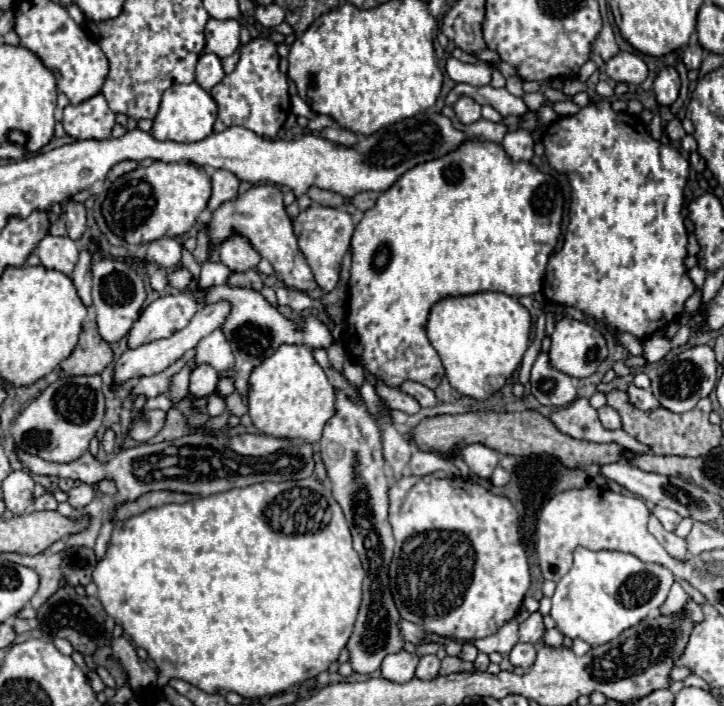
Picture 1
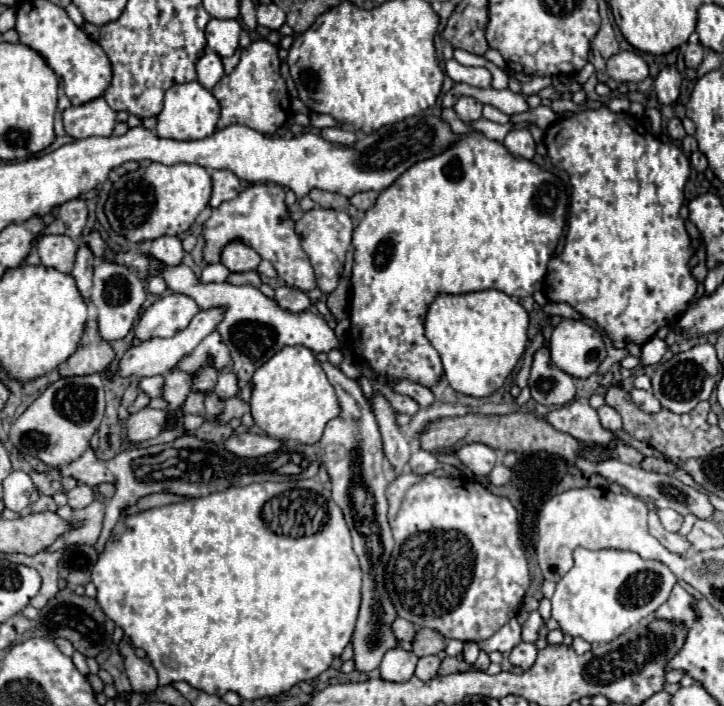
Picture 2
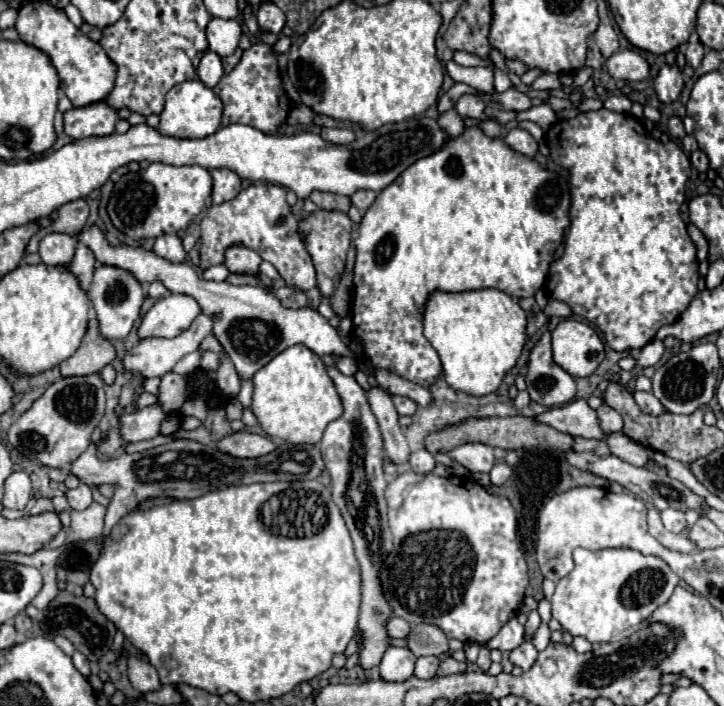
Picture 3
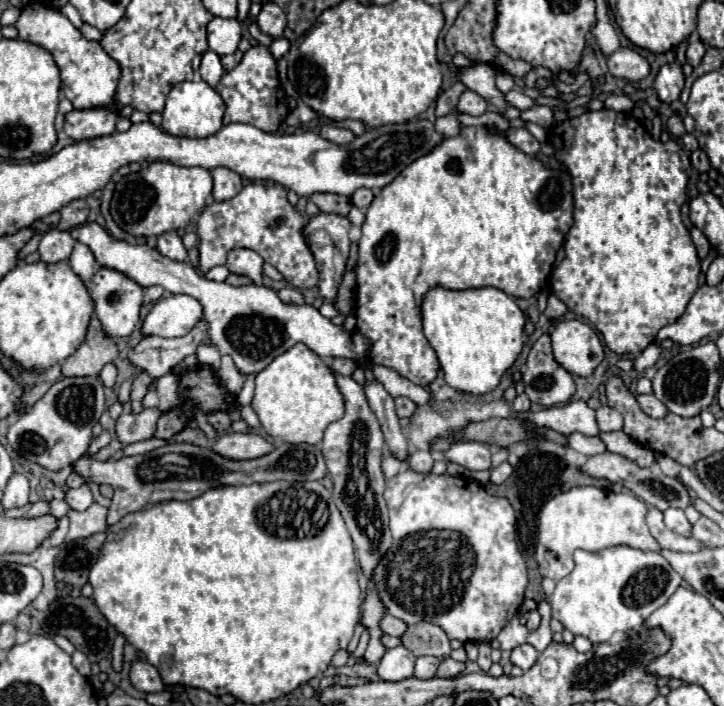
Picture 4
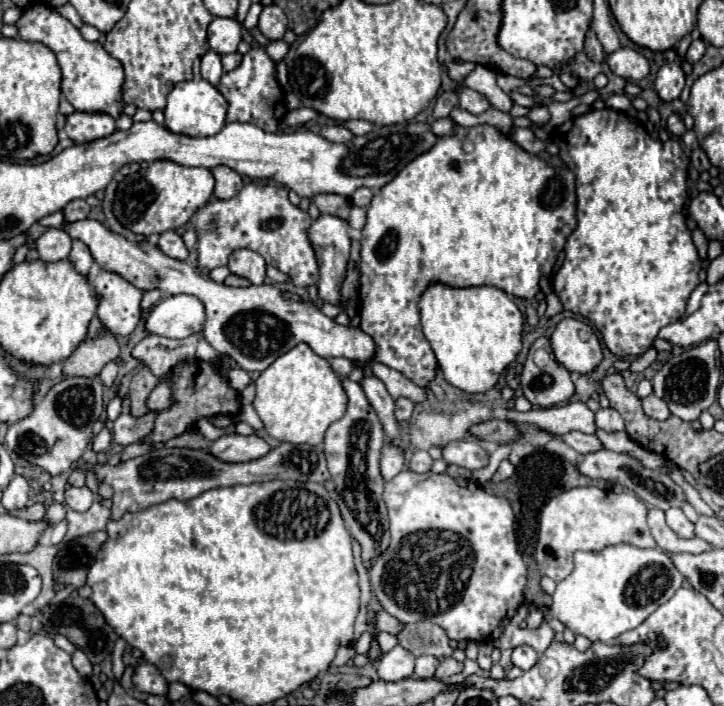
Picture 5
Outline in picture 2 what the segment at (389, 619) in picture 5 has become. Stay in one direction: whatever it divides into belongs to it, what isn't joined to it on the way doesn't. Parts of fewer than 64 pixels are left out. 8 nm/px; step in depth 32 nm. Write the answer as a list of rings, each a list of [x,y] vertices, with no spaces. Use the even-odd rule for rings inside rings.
[[[398,618],[396,624],[392,624],[392,628],[396,628],[396,636],[400,636],[400,640],[408,640],[414,642],[416,636],[416,626],[404,618]]]

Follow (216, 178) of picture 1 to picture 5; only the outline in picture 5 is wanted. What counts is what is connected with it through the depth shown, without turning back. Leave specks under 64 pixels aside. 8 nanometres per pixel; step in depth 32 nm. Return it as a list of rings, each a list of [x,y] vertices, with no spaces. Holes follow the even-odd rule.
[[[216,166],[216,168],[212,168],[212,174],[214,174],[214,180],[216,180],[214,196],[218,200],[228,200],[228,198],[236,196],[240,192],[240,188],[244,186],[242,176],[228,166]]]

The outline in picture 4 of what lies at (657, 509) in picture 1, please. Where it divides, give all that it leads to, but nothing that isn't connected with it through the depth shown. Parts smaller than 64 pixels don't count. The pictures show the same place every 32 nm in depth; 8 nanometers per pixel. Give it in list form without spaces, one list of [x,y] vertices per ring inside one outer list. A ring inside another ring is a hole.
[[[668,508],[668,510],[664,510],[664,524],[672,532],[678,532],[682,536],[690,536],[692,524],[686,520],[686,516],[684,516],[684,512],[680,508]]]

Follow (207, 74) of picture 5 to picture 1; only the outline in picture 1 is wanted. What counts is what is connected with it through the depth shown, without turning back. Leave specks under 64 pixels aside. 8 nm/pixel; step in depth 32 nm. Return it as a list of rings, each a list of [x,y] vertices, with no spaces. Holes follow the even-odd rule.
[[[204,52],[196,64],[196,82],[204,90],[212,90],[224,78],[224,70],[220,58],[212,52]]]

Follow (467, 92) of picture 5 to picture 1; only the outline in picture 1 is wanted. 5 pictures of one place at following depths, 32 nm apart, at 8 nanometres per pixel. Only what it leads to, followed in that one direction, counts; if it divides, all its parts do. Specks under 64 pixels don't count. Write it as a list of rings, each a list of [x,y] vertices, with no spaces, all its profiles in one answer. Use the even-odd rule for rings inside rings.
[[[462,96],[458,98],[458,102],[452,106],[454,108],[454,114],[456,118],[462,122],[462,124],[472,124],[480,118],[480,104],[476,104],[472,98],[468,96]]]

